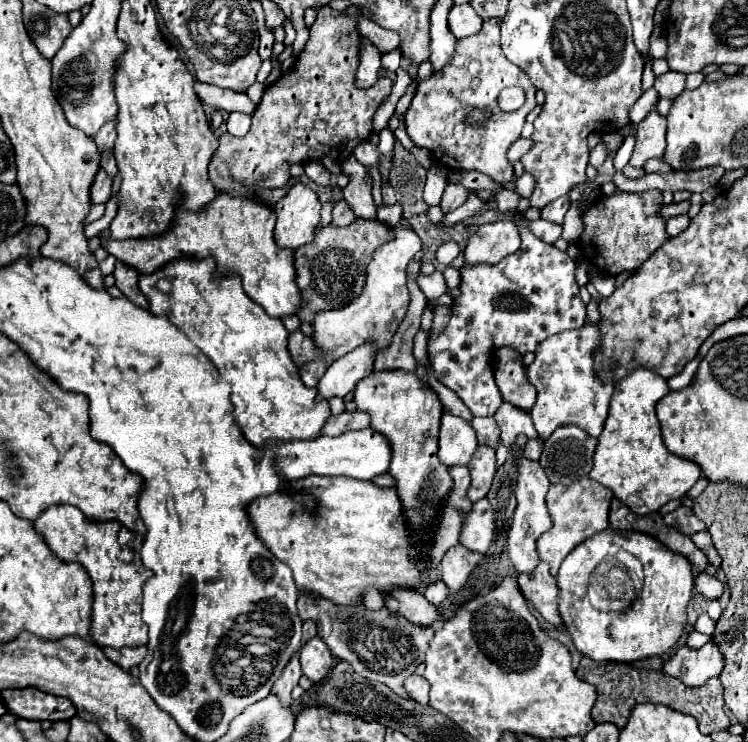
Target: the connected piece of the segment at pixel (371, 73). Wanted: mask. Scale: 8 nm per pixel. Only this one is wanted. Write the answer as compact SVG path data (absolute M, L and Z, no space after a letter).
M362 38L360 42L360 66L358 66L358 86L366 88L372 86L374 80L378 78L378 68L380 68L380 50L368 40Z

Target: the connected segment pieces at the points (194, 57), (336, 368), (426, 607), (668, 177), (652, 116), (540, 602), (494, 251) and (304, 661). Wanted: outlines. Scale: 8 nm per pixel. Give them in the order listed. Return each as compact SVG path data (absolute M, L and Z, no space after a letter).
M254 40L244 56L230 62L212 60L202 48L188 48L188 60L194 64L196 78L234 92L246 92L256 82L262 61L258 54L259 40Z
M366 342L336 360L318 382L318 400L340 396L344 398L354 384L374 370L374 344Z
M396 588L392 596L384 596L384 602L392 614L400 614L408 618L412 624L434 626L440 620L440 610L434 604L430 604L418 590Z
M712 166L712 168L704 168L704 170L696 170L696 172L670 172L664 176L644 174L640 180L630 180L630 178L624 178L622 172L616 172L614 184L624 192L636 192L636 190L640 190L640 192L644 192L644 190L704 192L704 190L716 186L718 180L722 178L722 174L724 174L724 168L720 168L720 166Z
M656 108L640 122L638 134L636 134L636 148L630 158L630 166L642 168L646 160L660 158L666 148L666 118L662 118Z
M540 561L531 573L519 574L518 585L523 596L534 604L546 622L552 626L562 626L562 616L558 612L560 590L556 578L548 572L546 562Z
M498 220L498 222L488 222L480 226L476 234L470 236L468 246L464 250L464 262L466 264L498 264L500 258L514 254L520 248L520 236L516 224L512 220Z
M314 636L302 646L300 664L302 664L302 674L306 678L310 678L312 682L320 682L330 672L334 658L328 646L320 640L320 636Z

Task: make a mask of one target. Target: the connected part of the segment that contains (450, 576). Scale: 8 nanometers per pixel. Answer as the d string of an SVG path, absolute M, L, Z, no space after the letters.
M456 546L456 548L450 548L446 554L444 554L444 560L440 564L440 570L442 570L442 582L448 586L450 594L458 592L464 582L468 580L470 572L478 566L478 562L482 560L484 556L482 554L476 554L476 552L470 552L468 548L464 546Z

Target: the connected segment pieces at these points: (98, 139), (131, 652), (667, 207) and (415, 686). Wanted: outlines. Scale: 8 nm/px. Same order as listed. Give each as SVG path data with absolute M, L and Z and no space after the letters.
M116 122L104 124L104 126L98 130L98 134L94 136L94 142L96 142L96 146L98 146L98 152L104 152L104 150L112 148L114 140L116 140Z
M140 646L140 648L122 648L122 650L116 650L116 648L104 648L106 656L118 664L120 668L124 670L130 670L132 666L140 666L140 662L146 658L148 650L146 646Z
M680 202L680 204L662 204L662 208L660 208L658 214L660 214L664 220L668 220L668 218L672 218L672 216L686 214L688 208L690 208L688 202Z
M408 676L408 680L404 682L404 688L408 692L408 696L420 704L428 704L428 692L430 692L430 684L424 676Z

